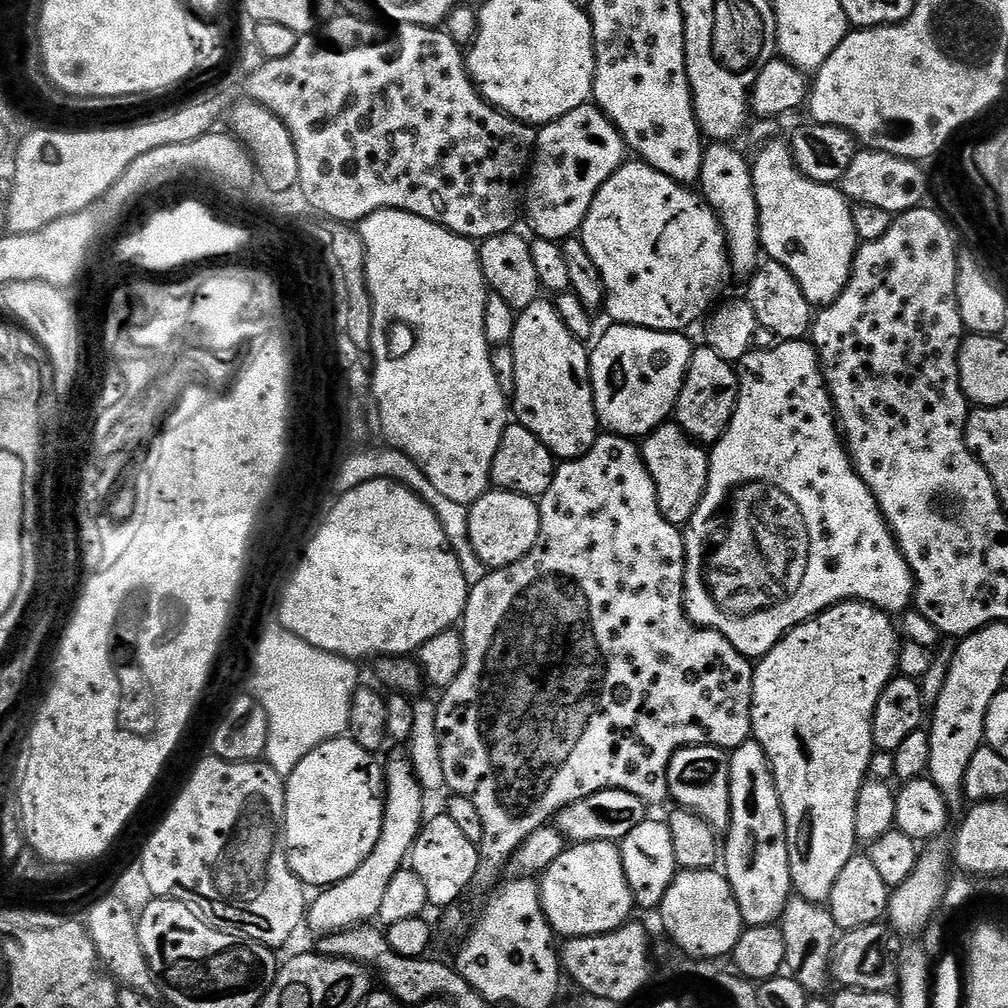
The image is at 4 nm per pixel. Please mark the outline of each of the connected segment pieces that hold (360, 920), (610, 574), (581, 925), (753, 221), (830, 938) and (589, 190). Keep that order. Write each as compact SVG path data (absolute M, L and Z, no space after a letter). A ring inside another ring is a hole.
M400 756L393 758L383 769L384 773L384 821L382 834L370 850L366 862L354 870L342 882L329 884L319 893L316 901L306 908L306 928L316 932L317 937L330 936L338 932L346 932L350 928L358 928L375 921L382 910L382 897L390 886L390 878L405 867L412 855L412 847L418 838L421 828L426 823L424 816L424 799L426 793L419 784L411 759Z
M600 434L596 437L595 446L585 456L581 456L578 460L561 463L552 476L550 490L546 490L546 494L539 497L538 500L540 505L540 533L538 534L538 542L534 546L534 550L530 550L530 554L526 554L526 558L522 558L510 566L489 571L488 576L478 586L470 589L468 593L468 601L464 607L462 617L462 635L464 637L464 665L462 666L462 674L458 674L458 678L454 678L454 682L450 682L450 686L443 689L441 696L444 697L438 700L438 703L435 705L436 726L438 742L441 746L442 769L445 770L446 785L449 789L453 788L451 790L453 793L461 796L471 796L474 802L474 810L478 810L478 818L482 818L484 837L480 845L478 845L480 849L479 875L481 877L485 876L488 880L494 879L500 871L503 873L507 869L508 861L512 859L512 855L526 842L526 838L530 838L539 828L551 825L555 821L557 814L566 806L570 806L582 798L590 798L607 788L621 788L622 790L626 790L630 794L637 796L645 806L660 804L663 800L667 801L669 799L668 767L679 748L693 748L695 744L712 744L715 748L731 750L745 744L752 734L753 661L749 660L748 657L744 656L738 650L734 650L734 646L730 646L730 642L721 632L715 632L713 628L697 628L689 620L688 613L684 611L684 534L677 525L666 522L666 518L658 506L658 494L654 486L654 478L650 478L648 467L644 464L641 449L637 445L635 448L632 444L635 443L626 436Z
M586 842L565 847L562 854L548 867L538 880L540 901L544 916L548 919L553 933L560 938L574 936L597 936L618 930L633 919L634 901L632 891L626 882L622 866L622 854L613 842Z
M716 142L705 147L698 188L704 201L711 206L721 226L724 227L724 235L728 238L731 271L751 274L756 271L762 260L758 202L754 194L752 165L749 157L744 157L738 149L732 147L736 146L728 142Z
M793 895L780 915L778 927L782 938L786 938L784 962L790 976L807 994L823 993L823 988L830 983L832 950L838 939L838 929L831 912L825 905L806 902L801 896Z
M585 106L561 120L543 125L536 138L536 151L526 176L522 212L542 240L563 242L575 237L598 190L626 162L626 145L618 129L595 106Z

